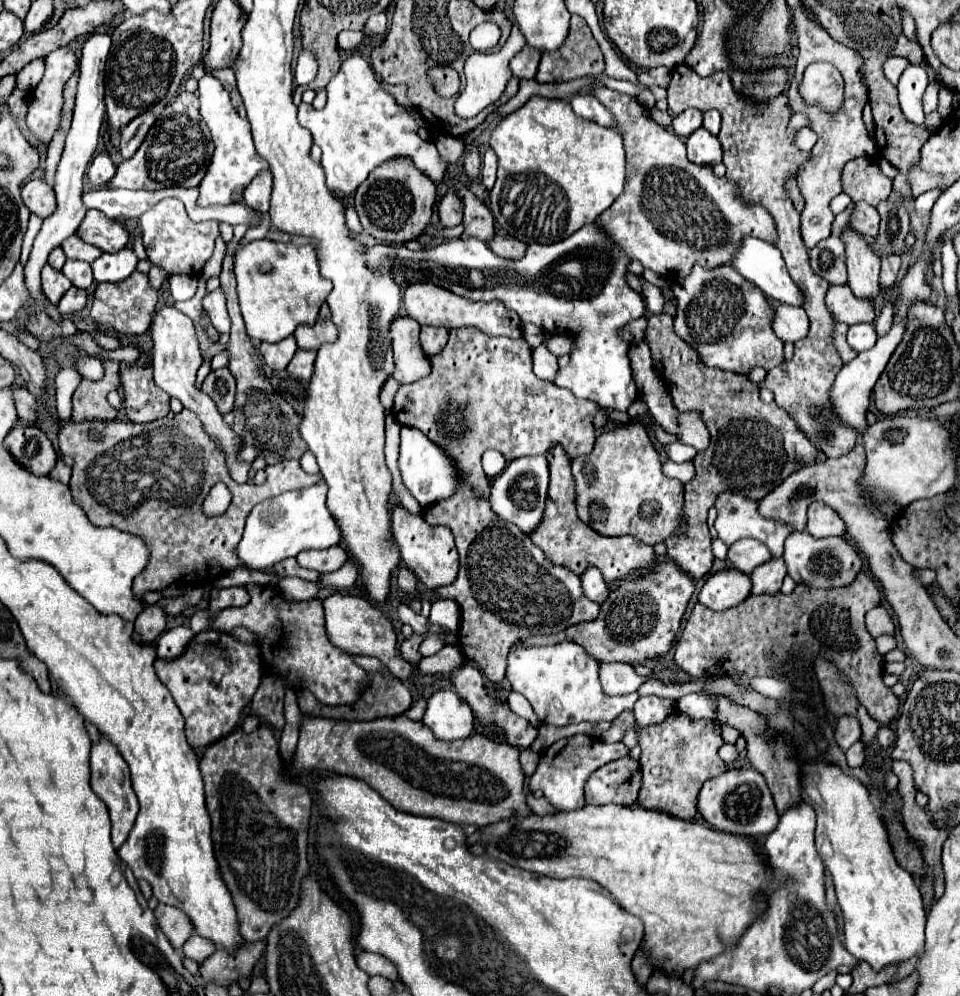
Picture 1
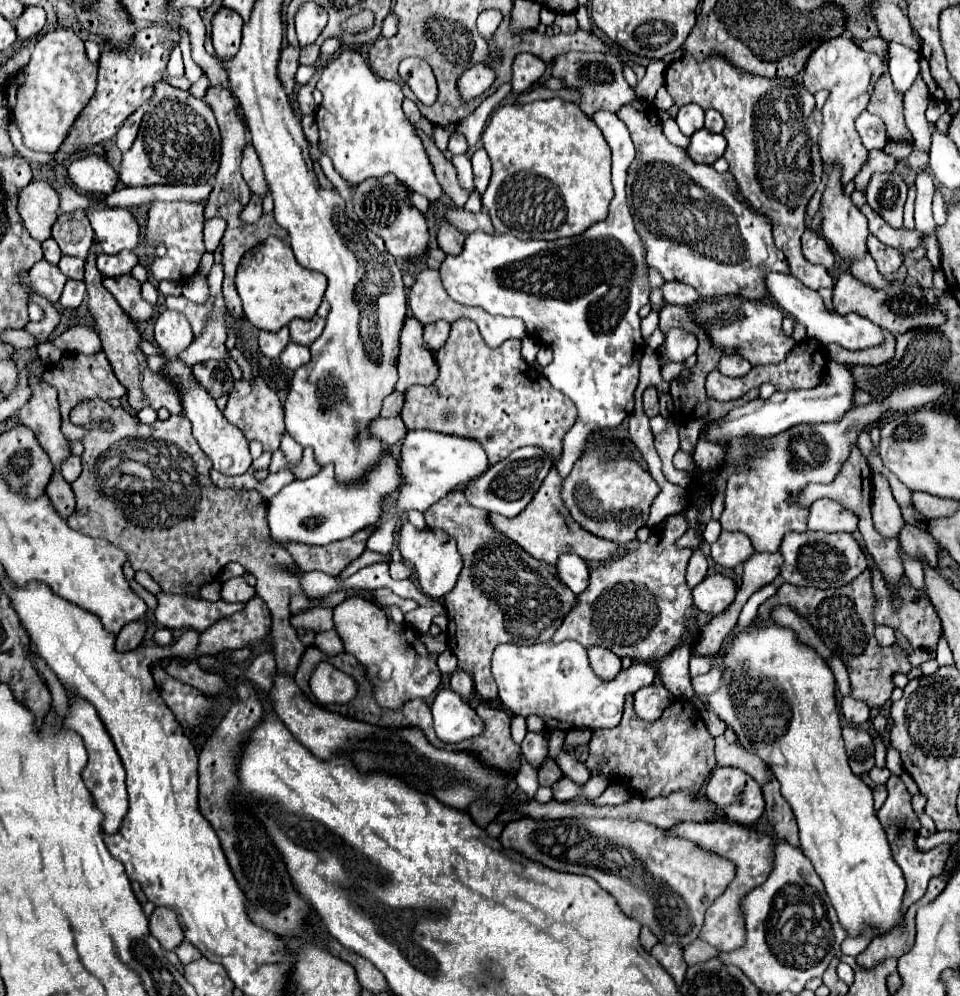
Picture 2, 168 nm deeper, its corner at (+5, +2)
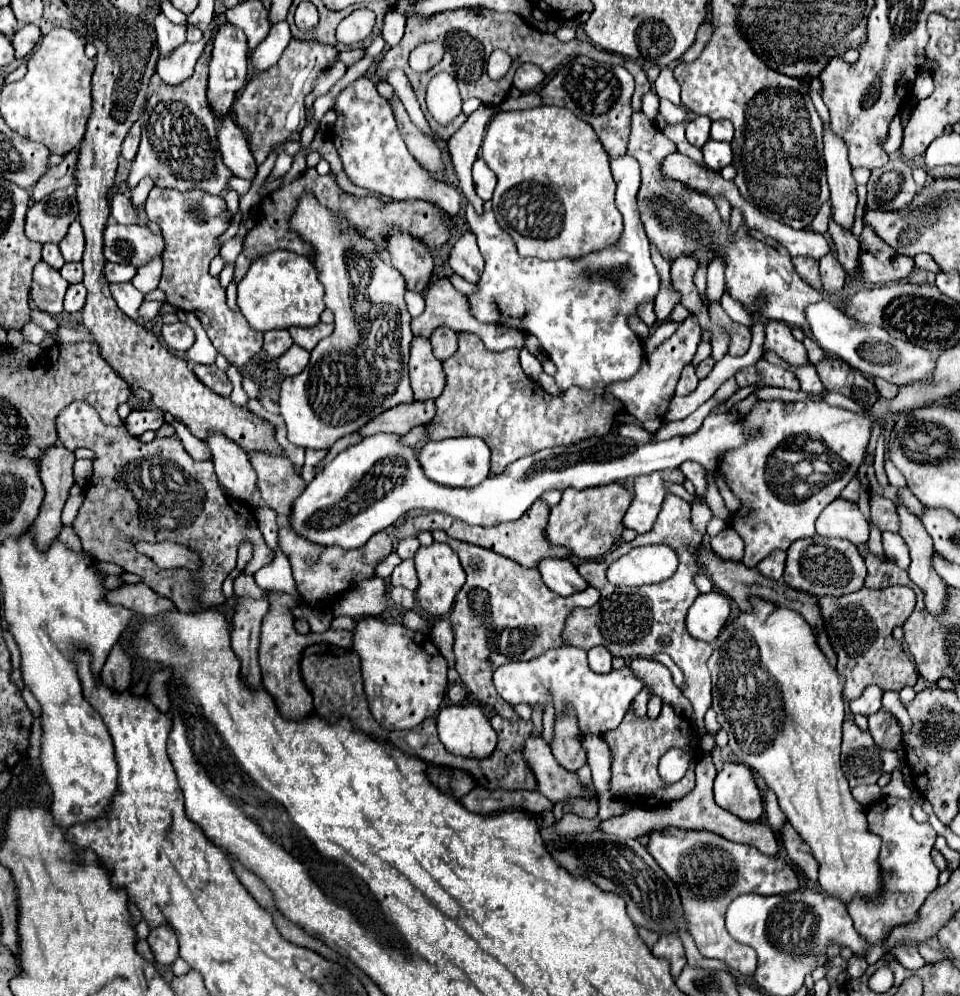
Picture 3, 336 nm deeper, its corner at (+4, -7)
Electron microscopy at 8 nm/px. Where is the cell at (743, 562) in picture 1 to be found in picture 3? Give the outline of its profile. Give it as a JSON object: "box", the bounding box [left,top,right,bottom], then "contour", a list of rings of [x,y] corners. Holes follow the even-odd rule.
{"box":[710,527,744,561],"contour":[[[726,527],[720,535],[712,537],[710,545],[712,545],[712,551],[718,557],[724,557],[724,559],[730,559],[730,561],[740,561],[740,557],[744,555],[742,539],[736,537],[736,533],[730,527]]]}

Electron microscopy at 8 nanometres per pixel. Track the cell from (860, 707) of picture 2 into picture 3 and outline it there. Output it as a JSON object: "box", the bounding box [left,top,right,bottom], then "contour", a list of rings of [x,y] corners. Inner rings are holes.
{"box":[850,687,882,717],"contour":[[[868,687],[856,701],[850,701],[850,711],[852,711],[852,715],[860,713],[860,715],[870,717],[872,713],[876,713],[882,707],[880,699],[882,699],[882,691],[878,687]]]}

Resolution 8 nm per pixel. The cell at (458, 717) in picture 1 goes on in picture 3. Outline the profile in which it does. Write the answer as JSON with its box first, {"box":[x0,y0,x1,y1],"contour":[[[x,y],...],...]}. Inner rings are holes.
{"box":[436,705,496,759],"contour":[[[448,705],[436,717],[438,737],[452,755],[484,759],[496,747],[496,731],[476,705]]]}

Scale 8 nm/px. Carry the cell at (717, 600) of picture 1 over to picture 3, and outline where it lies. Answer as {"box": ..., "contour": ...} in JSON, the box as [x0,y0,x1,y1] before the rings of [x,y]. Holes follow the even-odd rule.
{"box":[686,591,730,641],"contour":[[[718,591],[698,595],[688,609],[686,627],[692,637],[702,641],[714,641],[730,617],[730,601]]]}

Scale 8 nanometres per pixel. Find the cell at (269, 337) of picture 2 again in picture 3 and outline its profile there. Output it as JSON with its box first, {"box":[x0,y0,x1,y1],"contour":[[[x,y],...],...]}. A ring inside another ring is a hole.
{"box":[264,331,292,359],"contour":[[[268,331],[264,333],[264,351],[268,353],[268,357],[278,359],[284,351],[288,351],[292,347],[292,337],[288,331]]]}

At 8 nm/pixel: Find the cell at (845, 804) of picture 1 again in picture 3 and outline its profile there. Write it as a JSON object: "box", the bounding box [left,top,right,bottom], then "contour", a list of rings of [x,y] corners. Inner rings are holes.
{"box":[708,599,884,905],"contour":[[[752,599],[754,611],[752,613],[742,613],[736,619],[730,619],[724,629],[720,631],[720,635],[712,641],[712,657],[708,659],[708,667],[712,671],[712,709],[716,711],[718,723],[722,725],[722,729],[728,733],[730,739],[730,747],[734,751],[734,755],[744,763],[750,765],[752,769],[756,769],[760,773],[760,777],[766,781],[766,785],[776,793],[780,809],[786,813],[788,821],[792,823],[792,827],[800,833],[800,837],[810,845],[814,859],[820,865],[820,877],[818,883],[822,887],[824,893],[828,893],[830,897],[840,899],[844,905],[850,905],[852,899],[856,897],[864,897],[864,901],[880,901],[880,893],[884,891],[882,881],[880,881],[880,837],[876,837],[866,823],[866,807],[860,805],[848,787],[848,781],[842,773],[842,762],[840,759],[841,743],[842,743],[842,723],[844,723],[844,699],[842,699],[842,683],[838,679],[838,673],[834,667],[828,665],[828,659],[824,657],[824,653],[820,651],[816,637],[810,629],[810,625],[806,625],[806,621],[790,611],[790,609],[776,609],[774,605],[760,601],[760,599]]]}

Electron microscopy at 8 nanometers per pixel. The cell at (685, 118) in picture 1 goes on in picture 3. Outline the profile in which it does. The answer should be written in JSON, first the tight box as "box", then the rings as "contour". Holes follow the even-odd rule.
{"box":[686,117,712,147],"contour":[[[694,117],[686,125],[686,139],[688,139],[688,143],[692,143],[696,147],[702,147],[708,141],[710,125],[712,125],[712,121],[708,117]]]}

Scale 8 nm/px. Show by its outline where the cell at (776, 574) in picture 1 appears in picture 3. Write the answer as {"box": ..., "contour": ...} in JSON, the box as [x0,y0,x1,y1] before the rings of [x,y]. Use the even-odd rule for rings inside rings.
{"box":[756,551,786,581],"contour":[[[776,551],[776,553],[768,555],[764,561],[760,561],[760,565],[756,565],[756,569],[764,577],[774,579],[774,581],[780,581],[782,579],[782,573],[784,573],[784,561],[786,561],[786,553]]]}

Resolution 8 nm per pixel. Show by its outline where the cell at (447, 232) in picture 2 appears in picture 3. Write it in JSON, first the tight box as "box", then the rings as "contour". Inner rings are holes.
{"box":[448,231,484,283],"contour":[[[466,231],[466,233],[452,245],[448,263],[450,263],[450,267],[452,267],[460,277],[464,277],[466,281],[476,283],[476,281],[480,279],[480,273],[482,273],[482,269],[484,269],[484,259],[482,259],[482,255],[480,255],[480,251],[478,251],[474,233]]]}

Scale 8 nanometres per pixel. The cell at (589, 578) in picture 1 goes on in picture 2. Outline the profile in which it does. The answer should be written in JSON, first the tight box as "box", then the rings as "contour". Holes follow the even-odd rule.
{"box":[557,554,589,594],"contour":[[[563,554],[557,560],[557,576],[559,580],[571,588],[575,594],[583,592],[589,584],[589,572],[587,572],[587,562],[581,560],[579,556],[573,554]]]}

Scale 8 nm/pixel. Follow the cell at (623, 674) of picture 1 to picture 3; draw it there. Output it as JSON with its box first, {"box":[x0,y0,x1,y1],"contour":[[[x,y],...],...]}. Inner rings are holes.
{"box":[588,647,612,673],"contour":[[[594,647],[588,651],[588,663],[590,669],[596,673],[608,673],[612,671],[612,655],[604,647]]]}

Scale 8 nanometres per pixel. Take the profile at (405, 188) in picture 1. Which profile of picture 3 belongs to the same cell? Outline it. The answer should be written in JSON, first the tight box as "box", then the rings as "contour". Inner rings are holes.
{"box":[386,229,434,293],"contour":[[[392,229],[386,233],[386,251],[390,253],[392,265],[406,279],[406,289],[422,293],[434,269],[430,249],[422,241],[416,241],[416,237],[408,237],[408,233],[400,233],[400,229]]]}

